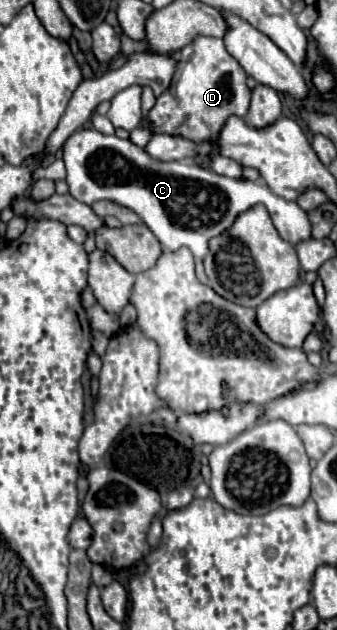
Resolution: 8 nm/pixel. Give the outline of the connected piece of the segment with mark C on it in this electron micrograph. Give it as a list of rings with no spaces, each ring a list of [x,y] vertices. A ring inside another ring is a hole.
[[[81,128],[67,138],[63,144],[63,162],[71,196],[81,202],[111,200],[135,210],[165,250],[187,246],[193,256],[203,258],[209,250],[207,242],[227,230],[241,212],[255,204],[267,206],[277,232],[289,244],[295,246],[311,238],[307,212],[297,202],[275,196],[265,184],[219,176],[193,162],[159,162],[129,140],[101,134],[95,128]]]

